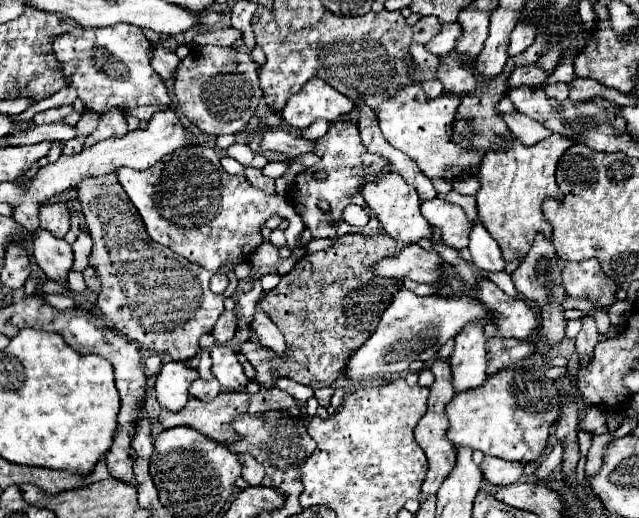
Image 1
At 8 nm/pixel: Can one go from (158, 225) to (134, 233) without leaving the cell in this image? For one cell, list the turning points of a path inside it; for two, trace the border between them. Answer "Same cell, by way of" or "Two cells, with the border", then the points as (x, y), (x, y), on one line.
Two cells, with the border (127, 194), (131, 203), (138, 210), (138, 214), (142, 217), (146, 232), (150, 235), (150, 238), (155, 243), (167, 246), (171, 251), (183, 257)

